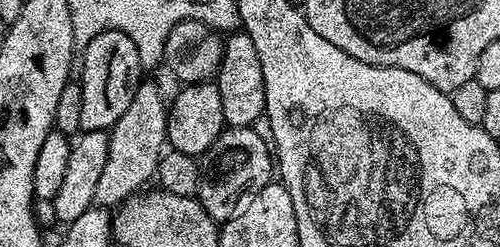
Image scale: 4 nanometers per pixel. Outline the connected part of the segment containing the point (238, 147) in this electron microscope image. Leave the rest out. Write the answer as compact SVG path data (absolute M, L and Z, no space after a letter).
M254 127L228 128L198 157L199 205L216 222L233 219L249 201L273 180L273 152L268 141Z

